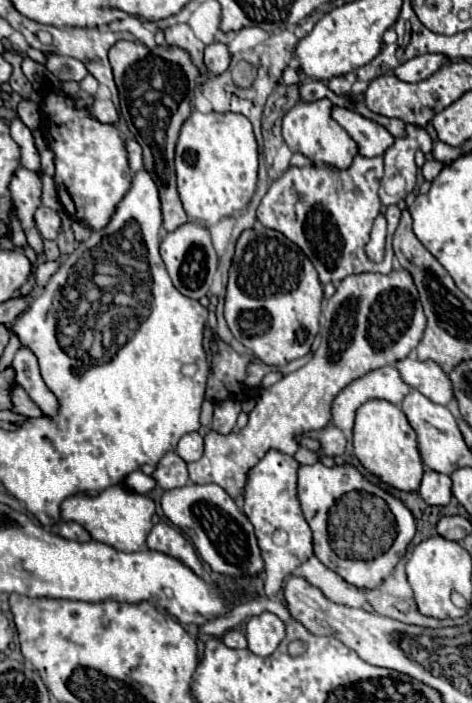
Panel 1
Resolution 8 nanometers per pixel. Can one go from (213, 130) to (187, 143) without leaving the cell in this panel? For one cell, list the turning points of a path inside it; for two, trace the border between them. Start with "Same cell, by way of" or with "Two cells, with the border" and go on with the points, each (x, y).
Same cell, by way of (200, 136)

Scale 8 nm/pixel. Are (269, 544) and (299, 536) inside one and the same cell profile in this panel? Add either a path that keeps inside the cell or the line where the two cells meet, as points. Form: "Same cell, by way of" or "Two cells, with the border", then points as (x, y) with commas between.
Same cell, by way of (282, 550), (299, 538)

